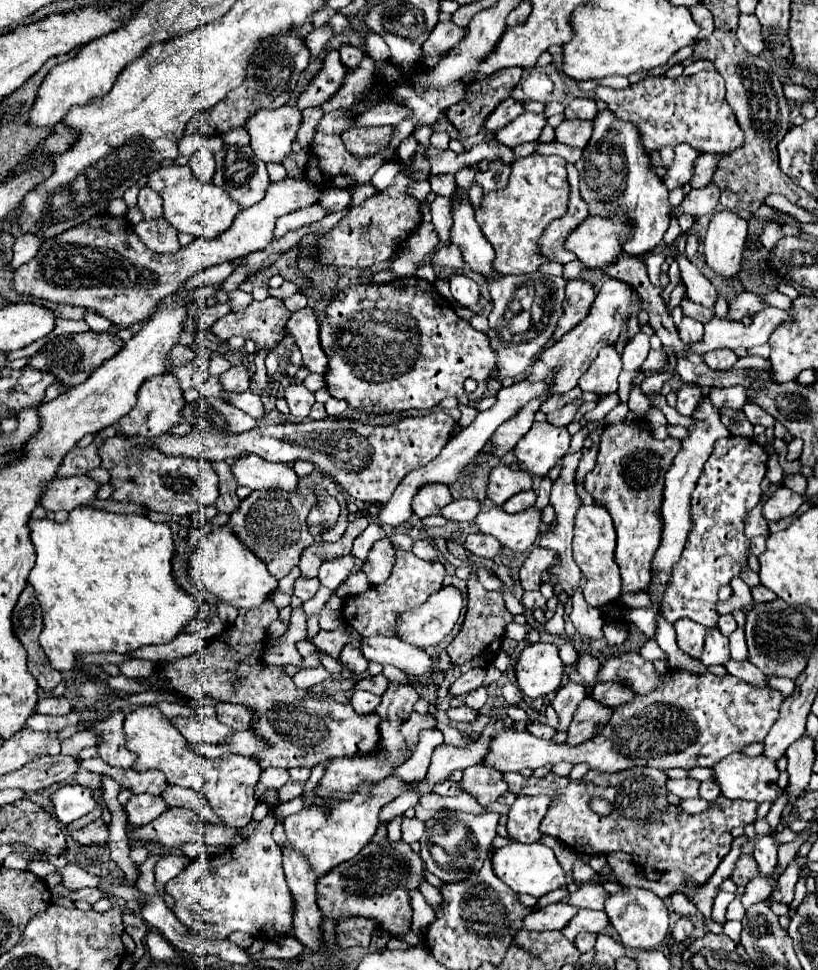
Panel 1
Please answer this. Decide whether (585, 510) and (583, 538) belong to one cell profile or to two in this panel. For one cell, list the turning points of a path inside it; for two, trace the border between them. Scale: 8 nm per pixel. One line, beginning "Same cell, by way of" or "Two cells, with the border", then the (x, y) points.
Same cell, by way of (585, 523)

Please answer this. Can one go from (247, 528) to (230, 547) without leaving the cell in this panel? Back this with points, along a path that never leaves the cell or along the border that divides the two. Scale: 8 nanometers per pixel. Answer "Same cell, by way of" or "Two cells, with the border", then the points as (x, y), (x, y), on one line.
Two cells, with the border (227, 524), (229, 528), (232, 528), (234, 535), (238, 537), (241, 544), (244, 544), (258, 559), (265, 563), (265, 568)

